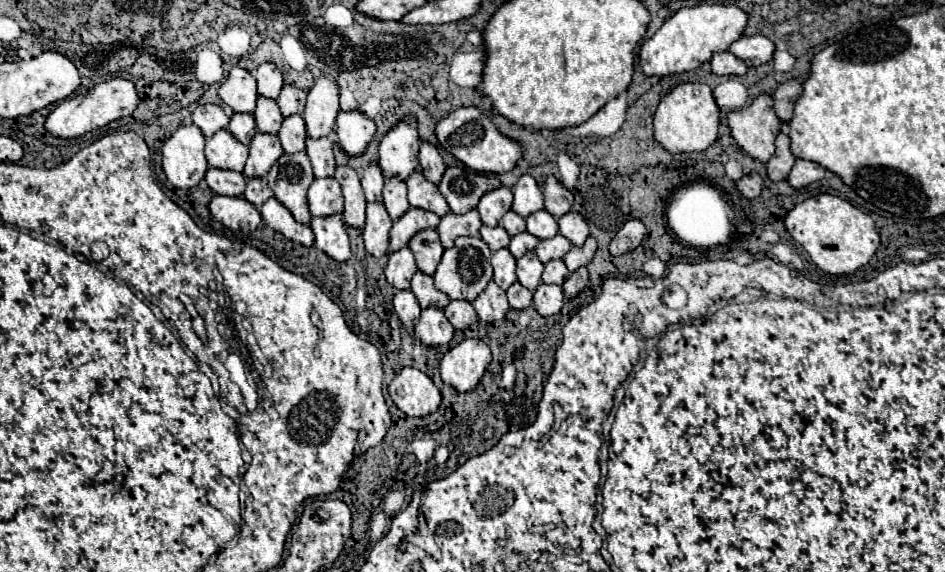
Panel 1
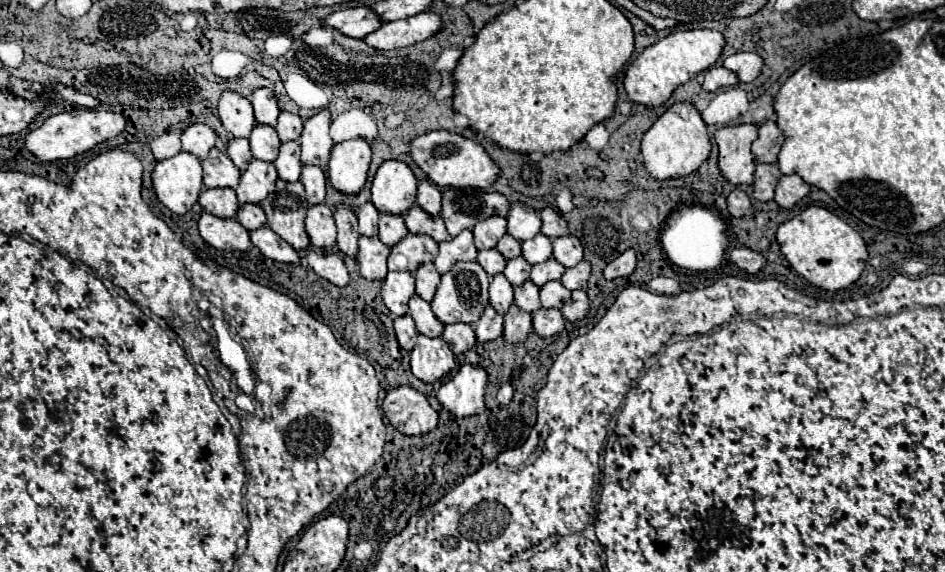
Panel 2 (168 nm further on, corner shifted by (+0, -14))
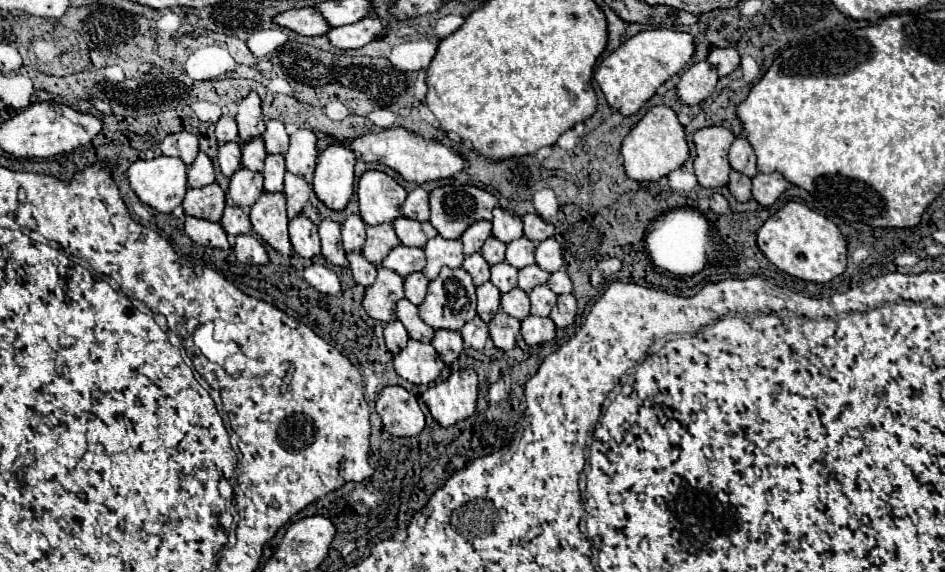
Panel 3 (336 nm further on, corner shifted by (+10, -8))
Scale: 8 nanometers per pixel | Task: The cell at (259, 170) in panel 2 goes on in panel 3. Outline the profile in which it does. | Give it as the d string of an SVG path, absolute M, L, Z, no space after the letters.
M239 168L231 176L231 184L227 190L231 200L241 208L251 208L261 196L261 192L263 192L263 176L261 172L253 172L249 168Z

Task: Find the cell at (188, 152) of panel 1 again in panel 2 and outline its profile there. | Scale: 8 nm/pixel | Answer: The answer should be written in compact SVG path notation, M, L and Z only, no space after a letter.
M179 152L173 158L157 162L155 170L151 172L153 192L163 206L167 206L173 214L183 216L187 210L191 210L203 190L201 176L201 160L193 154Z

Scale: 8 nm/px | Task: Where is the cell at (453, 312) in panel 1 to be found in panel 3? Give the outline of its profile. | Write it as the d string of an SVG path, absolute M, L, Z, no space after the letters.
M437 330L431 344L439 352L439 356L445 364L451 364L453 360L457 360L463 350L461 332L453 332L453 330Z

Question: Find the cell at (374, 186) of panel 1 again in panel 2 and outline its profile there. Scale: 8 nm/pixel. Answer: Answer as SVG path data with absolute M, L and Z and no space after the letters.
M367 202L365 206L361 206L357 210L357 220L359 220L359 234L361 236L375 236L379 212L375 210L375 206L371 202Z

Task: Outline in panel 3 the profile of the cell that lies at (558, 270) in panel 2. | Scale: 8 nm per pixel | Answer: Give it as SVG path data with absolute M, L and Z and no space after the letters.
M531 264L531 266L525 266L519 270L519 288L525 290L525 292L531 292L537 284L545 284L549 280L549 272L541 270L537 264Z

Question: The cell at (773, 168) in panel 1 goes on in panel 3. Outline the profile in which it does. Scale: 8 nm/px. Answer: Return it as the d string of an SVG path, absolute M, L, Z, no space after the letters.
M733 170L731 172L731 180L729 180L729 190L739 202L751 200L751 178L745 176L743 172L735 172Z

